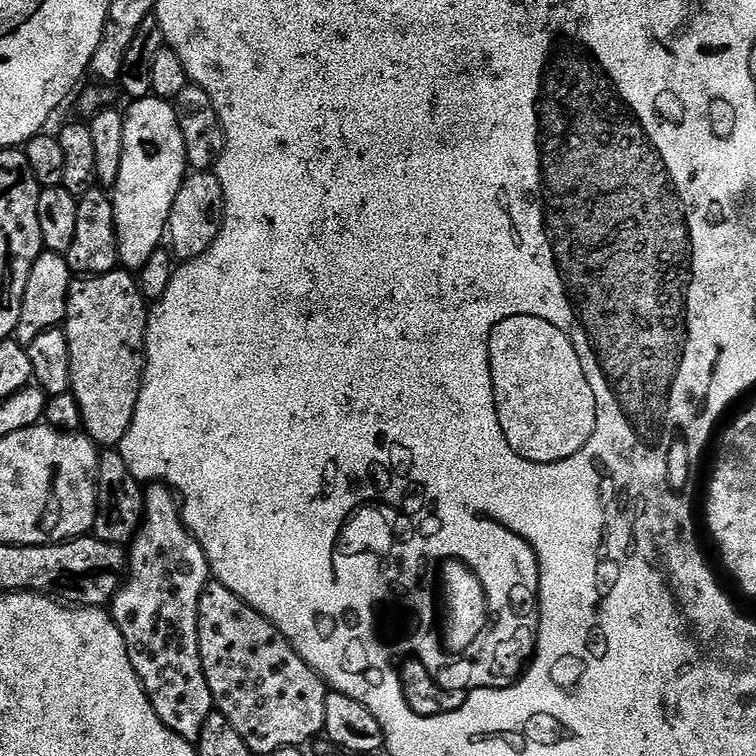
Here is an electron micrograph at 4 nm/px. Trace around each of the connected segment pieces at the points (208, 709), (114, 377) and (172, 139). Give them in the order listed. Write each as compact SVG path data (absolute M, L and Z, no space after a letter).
M152 482L144 488L144 520L126 552L126 579L110 605L112 621L126 642L130 666L138 674L146 698L158 718L184 740L197 741L206 718L214 711L212 691L202 670L198 646L198 606L204 587L210 582L208 559L198 542L184 525L181 503L171 488Z
M128 270L73 279L68 291L68 305L62 329L70 346L70 391L82 410L83 431L101 449L112 450L119 446L132 425L134 410L140 397L140 383L144 380L144 343L148 314L149 309L140 293L137 277Z
M158 96L131 101L124 112L122 166L118 182L111 189L120 264L128 270L146 266L150 254L165 243L170 210L189 171L182 130L178 130L176 109Z

